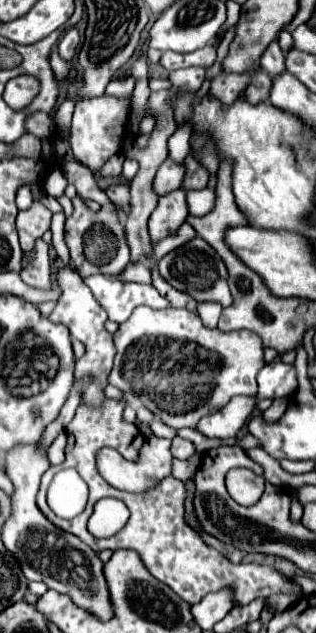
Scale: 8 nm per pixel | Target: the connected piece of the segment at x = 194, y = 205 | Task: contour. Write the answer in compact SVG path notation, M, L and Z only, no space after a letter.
M204 188L204 190L192 190L192 194L186 194L186 202L188 202L188 210L192 216L204 216L208 214L208 210L212 210L216 200L214 190Z

